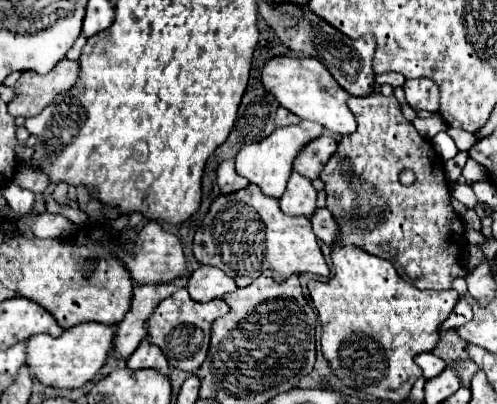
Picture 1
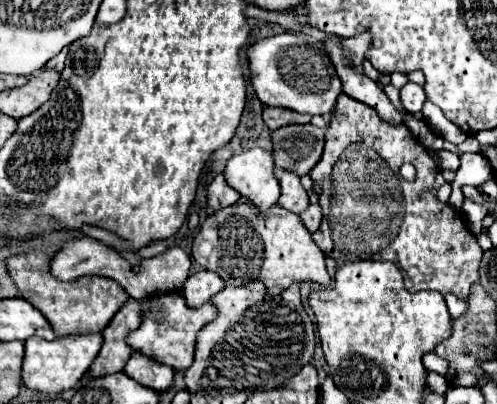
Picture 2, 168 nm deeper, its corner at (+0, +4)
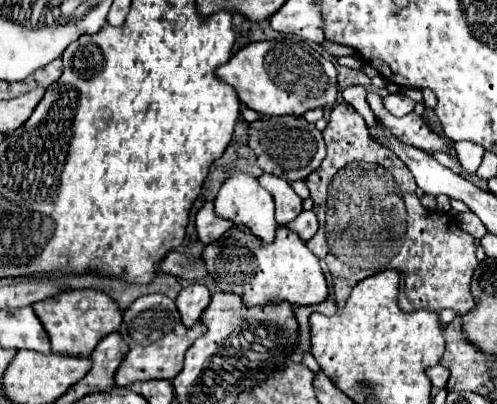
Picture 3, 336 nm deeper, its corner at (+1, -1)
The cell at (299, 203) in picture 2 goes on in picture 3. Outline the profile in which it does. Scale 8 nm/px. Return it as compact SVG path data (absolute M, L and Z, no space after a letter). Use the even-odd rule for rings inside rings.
M263 173L259 177L259 183L271 193L271 197L275 201L275 221L279 225L287 225L303 211L301 197L291 189L291 185L285 179Z

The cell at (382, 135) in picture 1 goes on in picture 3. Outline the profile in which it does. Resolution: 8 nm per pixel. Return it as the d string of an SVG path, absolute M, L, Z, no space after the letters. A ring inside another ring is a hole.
M337 105L331 111L327 129L323 131L327 143L327 157L321 167L307 177L307 187L313 199L313 211L319 219L319 231L307 241L307 247L327 263L333 277L333 293L337 305L343 307L351 295L351 289L369 275L383 269L397 269L403 277L403 291L399 293L401 311L441 311L453 309L459 315L465 315L475 307L469 285L473 271L477 267L473 237L465 233L457 219L447 213L427 211L415 195L415 179L407 165L397 159L397 155L379 143L375 143L367 131L365 119L351 105Z

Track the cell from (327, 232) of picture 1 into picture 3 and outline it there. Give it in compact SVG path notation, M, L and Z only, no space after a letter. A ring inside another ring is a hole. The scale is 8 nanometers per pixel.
M301 211L301 215L287 223L287 227L307 243L317 233L317 217L313 211Z

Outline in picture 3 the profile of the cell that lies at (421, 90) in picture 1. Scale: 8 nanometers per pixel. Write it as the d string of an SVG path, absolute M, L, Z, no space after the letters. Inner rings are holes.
M395 93L395 95L383 97L383 107L385 107L391 115L401 117L401 115L409 115L409 113L415 109L415 101L409 99L409 97L403 95L403 93Z

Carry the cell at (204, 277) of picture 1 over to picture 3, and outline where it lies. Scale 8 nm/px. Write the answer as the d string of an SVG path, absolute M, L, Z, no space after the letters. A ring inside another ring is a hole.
M193 283L185 289L181 289L175 303L177 303L177 309L181 313L181 321L185 323L185 327L191 327L199 321L203 309L209 305L209 301L211 301L211 295L205 285Z

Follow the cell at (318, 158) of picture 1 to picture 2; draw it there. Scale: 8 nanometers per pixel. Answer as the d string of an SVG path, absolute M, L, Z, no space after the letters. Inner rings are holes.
M292 124L272 132L276 166L304 176L316 166L324 150L326 128L316 128L312 124Z

